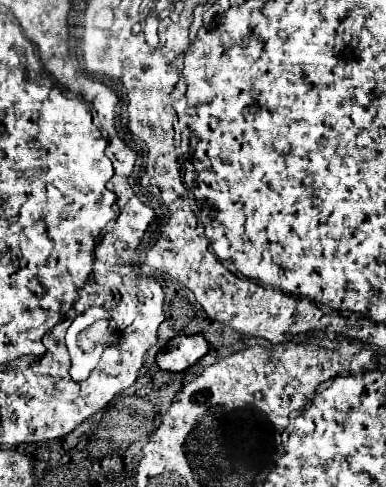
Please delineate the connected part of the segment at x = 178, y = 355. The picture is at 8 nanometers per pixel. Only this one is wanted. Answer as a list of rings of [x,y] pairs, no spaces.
[[[177,335],[157,355],[157,365],[165,371],[185,371],[209,353],[211,345],[203,335]]]

